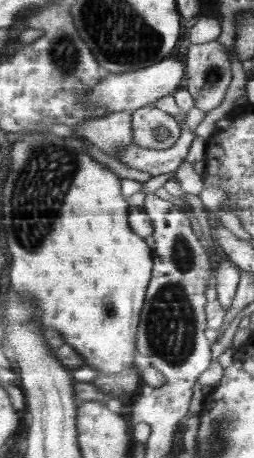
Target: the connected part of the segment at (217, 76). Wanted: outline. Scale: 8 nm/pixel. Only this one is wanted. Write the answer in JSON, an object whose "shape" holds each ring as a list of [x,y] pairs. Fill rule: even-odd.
{"shape":[[[218,40],[188,44],[183,87],[194,97],[201,111],[215,109],[223,100],[231,83],[231,63]]]}

